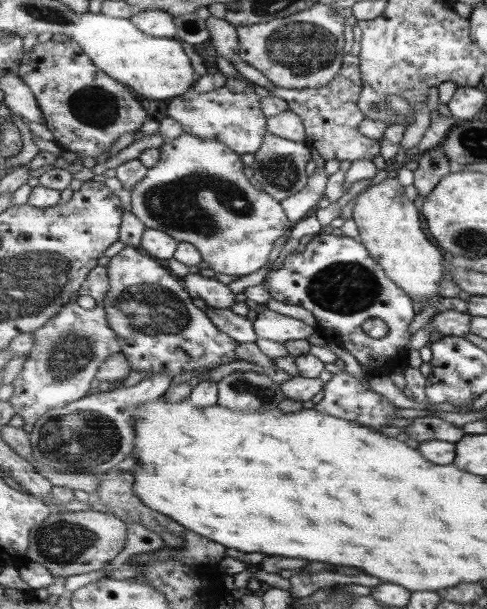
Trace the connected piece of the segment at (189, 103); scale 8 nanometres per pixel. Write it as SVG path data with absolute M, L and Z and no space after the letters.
M230 77L228 84L211 93L201 93L194 88L172 100L167 117L177 118L186 133L209 141L229 145L242 155L261 152L265 138L269 136L268 114L262 107L262 99L254 85L247 78Z

